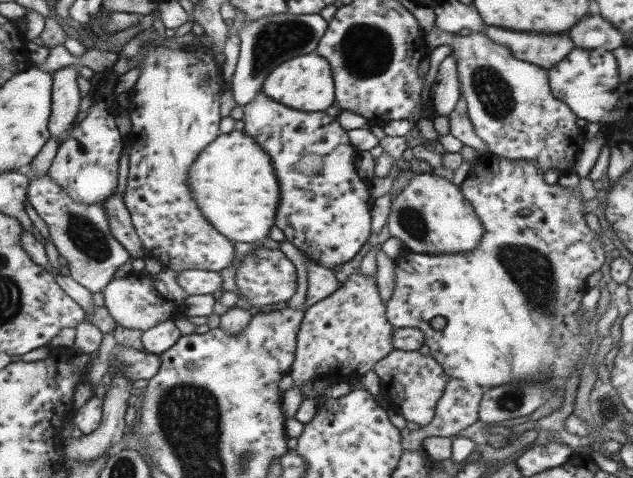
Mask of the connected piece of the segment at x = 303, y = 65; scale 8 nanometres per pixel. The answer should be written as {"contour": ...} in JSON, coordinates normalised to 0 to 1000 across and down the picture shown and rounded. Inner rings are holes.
{"contour":[[[499,109],[469,117],[441,134],[415,167],[417,197],[436,215],[476,234],[512,234],[529,213],[529,182],[523,138]]]}

